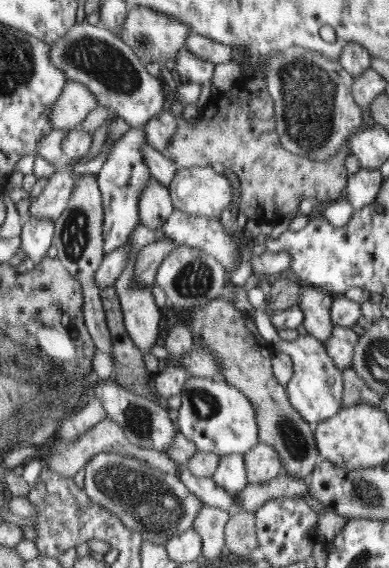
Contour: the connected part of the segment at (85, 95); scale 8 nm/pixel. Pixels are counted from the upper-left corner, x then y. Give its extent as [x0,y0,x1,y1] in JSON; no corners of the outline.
[51,81,97,131]

